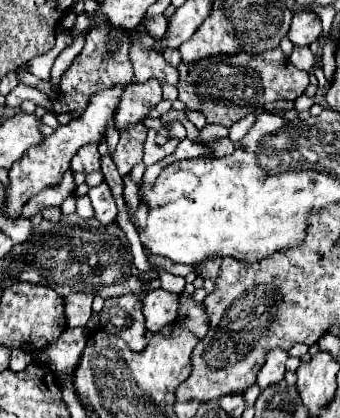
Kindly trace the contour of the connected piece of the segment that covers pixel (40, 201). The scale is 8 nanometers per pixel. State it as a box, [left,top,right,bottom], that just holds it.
[23,170,75,218]

